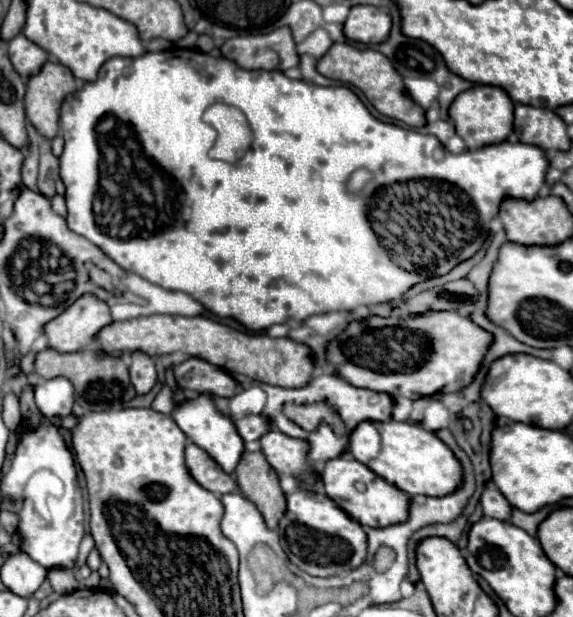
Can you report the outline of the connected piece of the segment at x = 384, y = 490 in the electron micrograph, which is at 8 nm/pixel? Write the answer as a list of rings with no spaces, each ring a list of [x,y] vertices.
[[[340,455],[336,459],[330,459],[322,469],[322,483],[326,489],[326,495],[352,519],[356,519],[360,525],[368,527],[388,527],[392,523],[402,523],[408,519],[408,495],[402,493],[398,487],[386,483],[382,477],[378,477],[374,471],[370,471],[366,465],[358,463],[356,459],[348,455]]]

